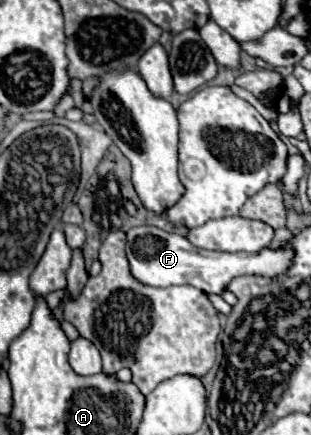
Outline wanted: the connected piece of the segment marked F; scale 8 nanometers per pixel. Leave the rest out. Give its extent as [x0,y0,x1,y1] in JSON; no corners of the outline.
[126,225,294,293]

